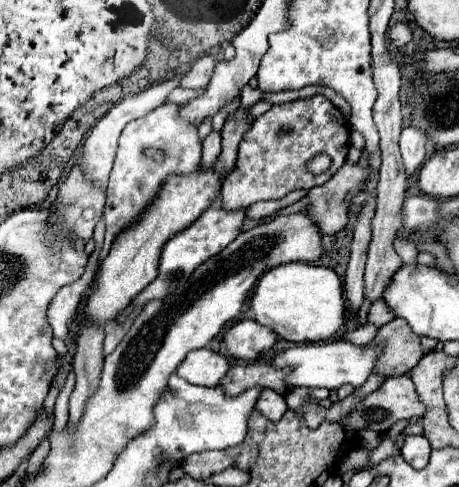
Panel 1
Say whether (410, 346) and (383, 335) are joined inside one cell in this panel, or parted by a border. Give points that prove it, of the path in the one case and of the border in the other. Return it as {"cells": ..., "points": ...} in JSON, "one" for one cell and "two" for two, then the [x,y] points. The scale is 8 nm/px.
{"cells":"one","points":[[398,339]]}

